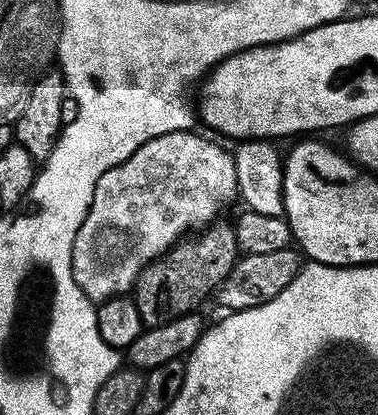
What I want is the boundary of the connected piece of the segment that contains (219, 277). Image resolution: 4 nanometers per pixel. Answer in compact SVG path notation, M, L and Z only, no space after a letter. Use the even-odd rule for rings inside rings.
M217 221L209 223L199 233L180 240L176 246L171 247L167 253L155 259L153 263L147 263L142 273L136 278L134 298L136 308L142 317L142 321L148 327L157 327L160 323L168 323L171 319L177 319L183 315L191 315L204 298L211 296L219 288L220 283L236 266L238 252L236 249L236 228L231 222Z

